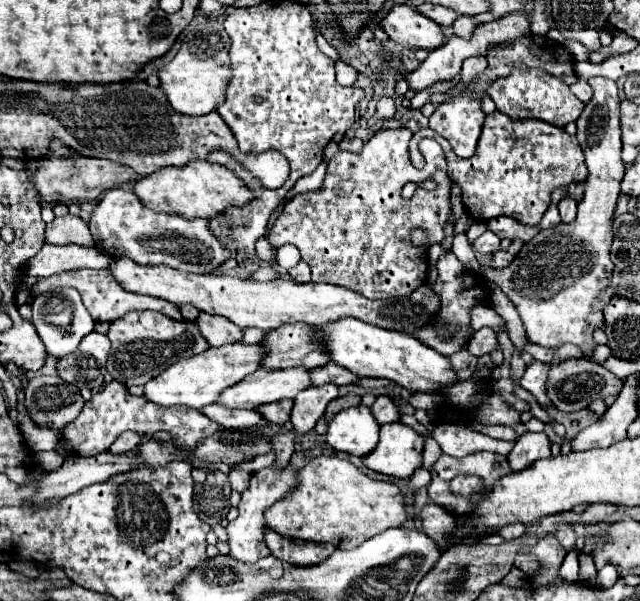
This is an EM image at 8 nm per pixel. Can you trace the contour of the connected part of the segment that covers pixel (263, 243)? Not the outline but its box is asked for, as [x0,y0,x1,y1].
[256,237,276,263]

